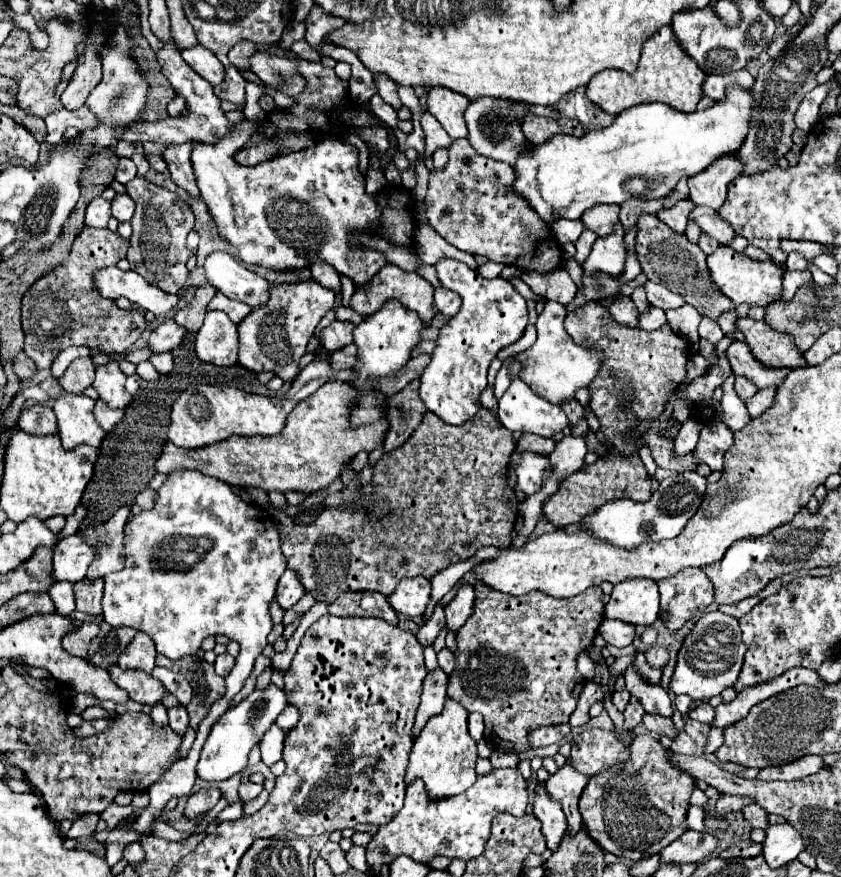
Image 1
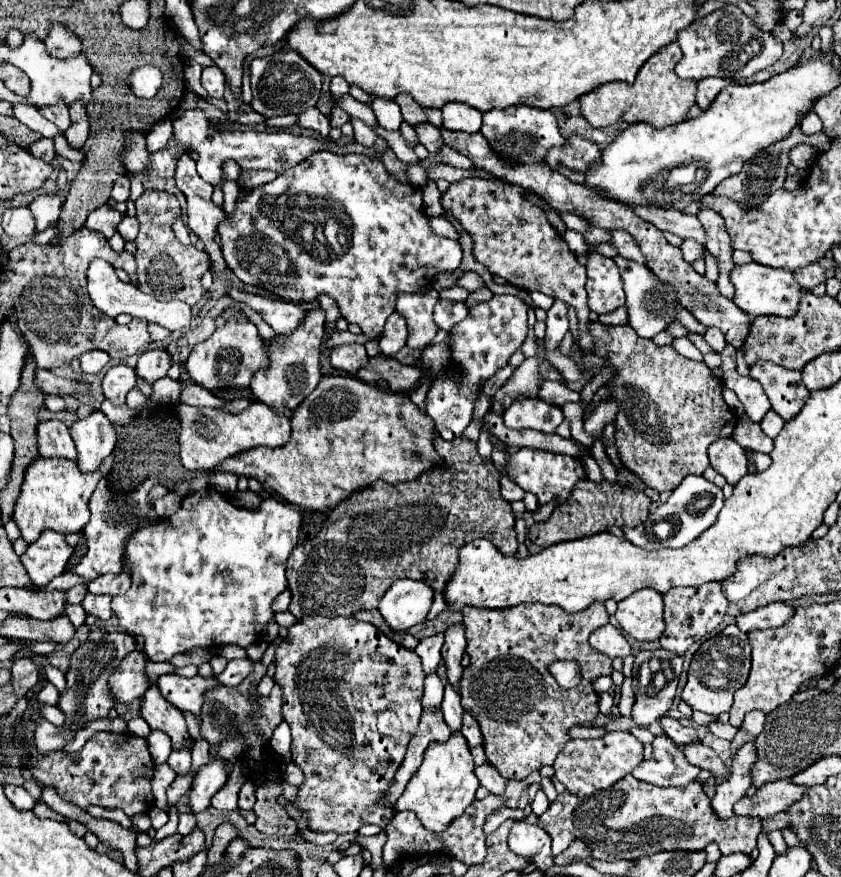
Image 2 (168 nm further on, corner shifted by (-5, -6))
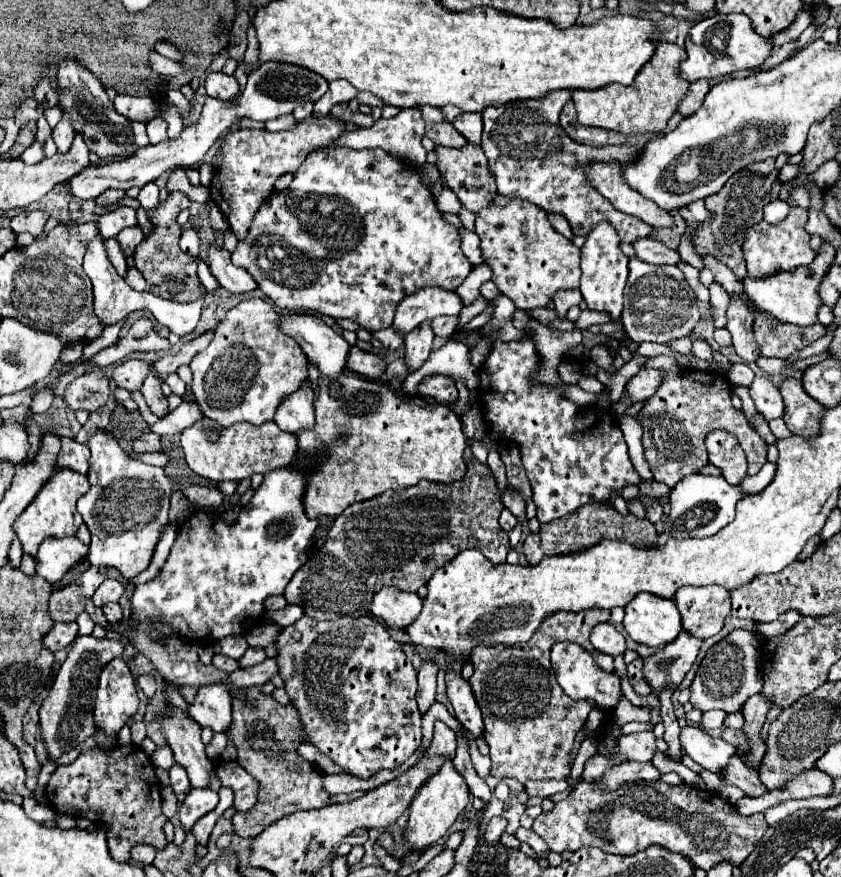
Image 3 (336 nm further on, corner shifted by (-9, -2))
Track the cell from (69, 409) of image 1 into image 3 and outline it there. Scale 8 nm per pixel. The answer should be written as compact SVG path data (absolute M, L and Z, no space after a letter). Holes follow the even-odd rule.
M97 429L87 445L91 449L87 471L91 489L77 501L77 509L91 531L87 559L91 565L115 567L125 579L133 579L149 567L159 531L169 521L169 497L175 487L161 467L131 459L117 437L105 429Z

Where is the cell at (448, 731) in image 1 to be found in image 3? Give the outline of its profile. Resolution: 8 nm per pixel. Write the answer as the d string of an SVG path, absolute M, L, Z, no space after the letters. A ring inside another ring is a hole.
M453 759L443 763L437 773L433 773L433 779L427 779L421 785L421 791L413 797L413 803L409 805L409 825L405 829L405 839L409 843L409 849L413 851L425 851L429 845L439 841L443 835L447 835L449 827L455 823L455 819L465 811L469 803L471 791L465 783L463 775L455 771Z

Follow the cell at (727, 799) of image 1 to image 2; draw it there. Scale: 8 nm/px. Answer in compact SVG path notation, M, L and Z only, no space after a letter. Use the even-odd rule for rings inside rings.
M779 779L773 783L765 783L753 797L743 797L735 803L733 813L737 817L755 815L759 819L769 819L775 813L785 811L789 805L799 801L805 795L807 787L795 785L791 779Z

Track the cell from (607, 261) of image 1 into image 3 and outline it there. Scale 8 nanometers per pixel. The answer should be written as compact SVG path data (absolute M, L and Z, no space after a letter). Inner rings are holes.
M637 257L629 259L629 279L625 287L625 309L621 315L621 323L631 341L667 343L671 339L689 335L699 319L701 313L697 307L697 299L679 267L653 267Z

